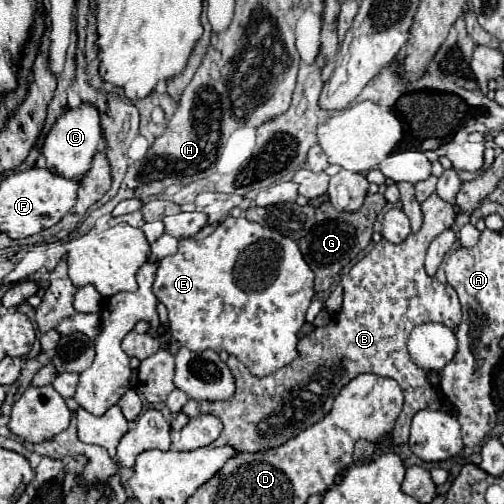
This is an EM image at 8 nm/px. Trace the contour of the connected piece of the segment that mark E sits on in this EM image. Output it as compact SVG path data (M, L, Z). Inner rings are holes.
M228 216L226 222L222 226L218 226L210 236L202 238L202 240L194 240L194 238L182 238L180 240L180 246L178 246L178 252L172 254L172 256L166 256L162 258L160 266L158 266L158 272L156 272L156 280L154 280L154 286L152 286L152 292L154 296L166 306L168 310L168 318L170 318L170 330L172 330L172 338L176 342L180 342L182 346L194 350L194 352L202 352L202 350L214 350L214 352L228 352L232 356L236 356L254 376L258 378L264 378L280 368L284 368L286 364L290 364L294 358L298 358L298 330L302 328L302 324L306 322L304 316L306 316L306 310L314 298L314 272L310 270L310 266L306 264L298 244L288 238L288 236L282 236L266 226L260 226L258 222L250 222L246 220L244 216L240 218L232 218Z

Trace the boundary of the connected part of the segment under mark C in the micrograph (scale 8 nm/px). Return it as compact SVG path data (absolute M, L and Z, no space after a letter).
M82 104L80 108L66 110L46 134L42 146L42 154L46 156L46 166L64 178L82 178L92 166L92 158L102 138L104 136L100 128L100 112L96 110L96 106Z

